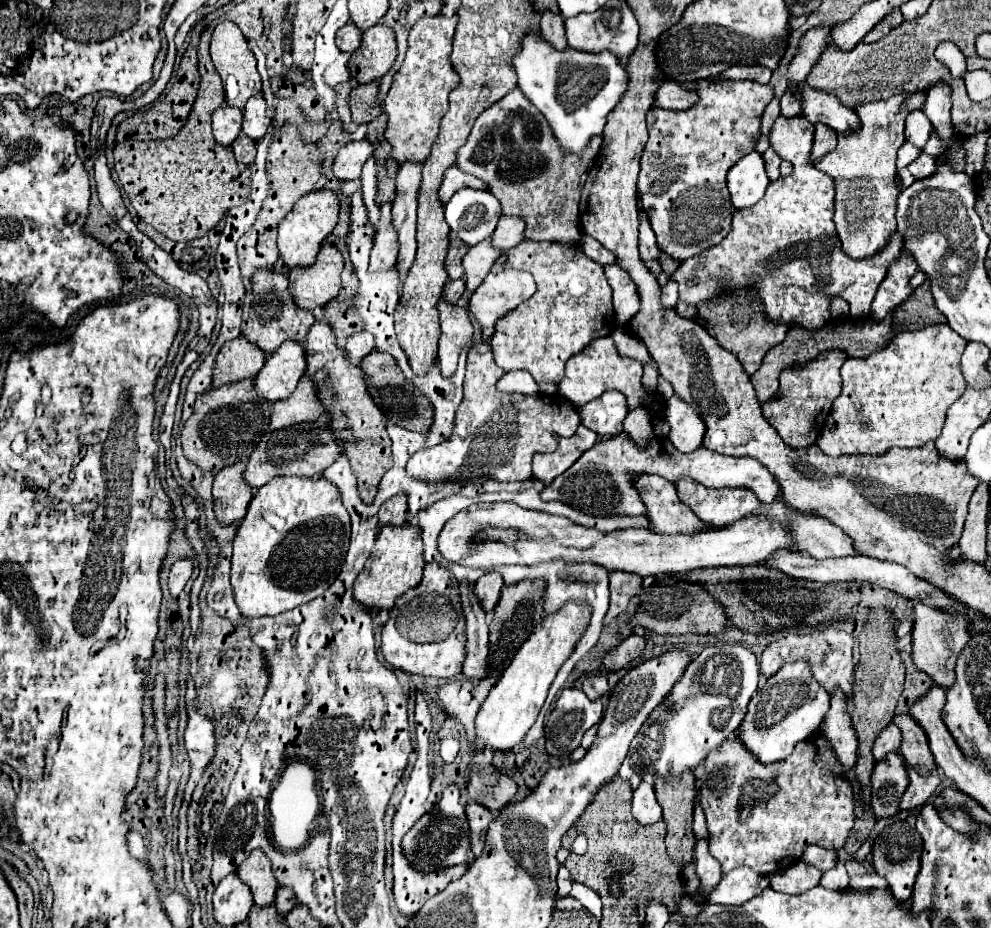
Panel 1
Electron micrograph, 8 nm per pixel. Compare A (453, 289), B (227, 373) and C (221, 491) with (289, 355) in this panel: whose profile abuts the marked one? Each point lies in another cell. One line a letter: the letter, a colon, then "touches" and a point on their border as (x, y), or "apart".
A: apart
B: touches (260, 368)
C: apart

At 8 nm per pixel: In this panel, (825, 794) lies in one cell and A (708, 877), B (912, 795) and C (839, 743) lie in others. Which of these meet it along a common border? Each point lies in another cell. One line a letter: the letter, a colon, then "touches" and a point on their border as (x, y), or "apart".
A: touches (713, 856)
B: apart
C: touches (833, 752)

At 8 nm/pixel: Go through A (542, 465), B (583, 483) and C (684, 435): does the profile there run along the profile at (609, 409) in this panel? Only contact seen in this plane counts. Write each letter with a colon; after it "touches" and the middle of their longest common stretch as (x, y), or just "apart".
A: touches (590, 429)
B: touches (611, 435)
C: apart

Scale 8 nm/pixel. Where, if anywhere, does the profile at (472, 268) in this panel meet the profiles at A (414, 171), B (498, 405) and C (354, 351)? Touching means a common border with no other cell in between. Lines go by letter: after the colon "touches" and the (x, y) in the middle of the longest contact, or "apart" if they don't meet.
A: apart
B: apart
C: apart

